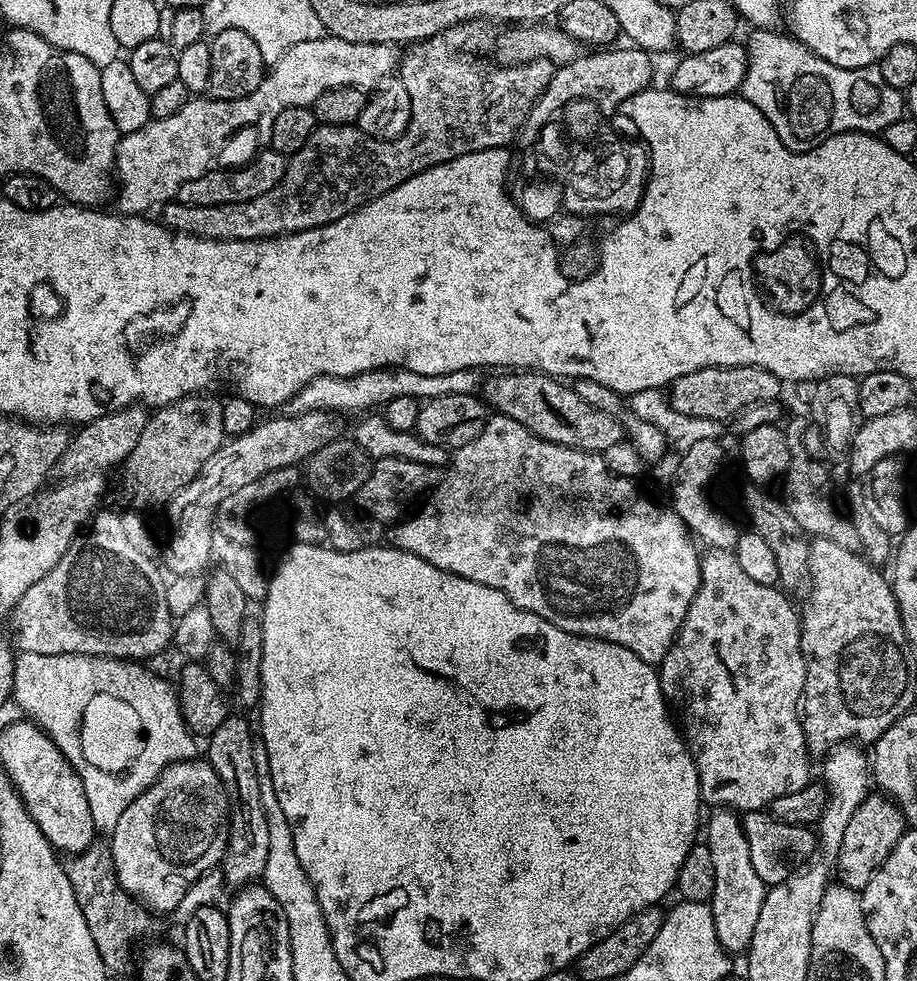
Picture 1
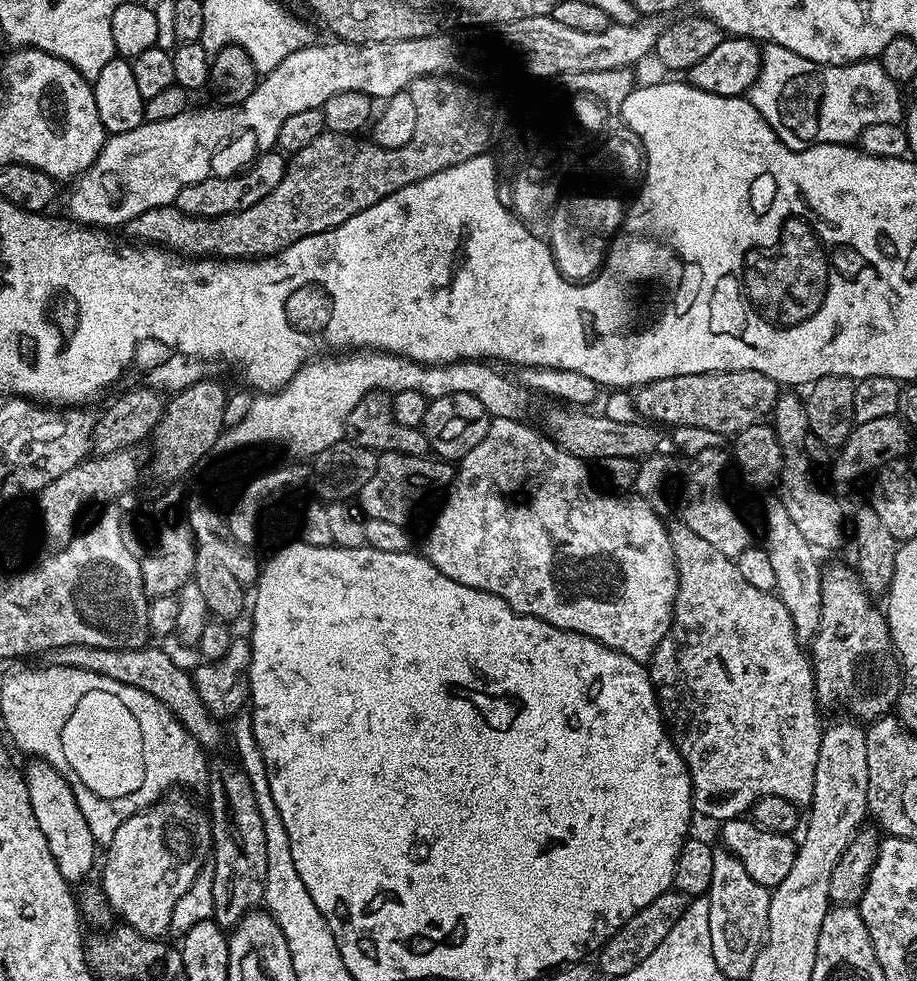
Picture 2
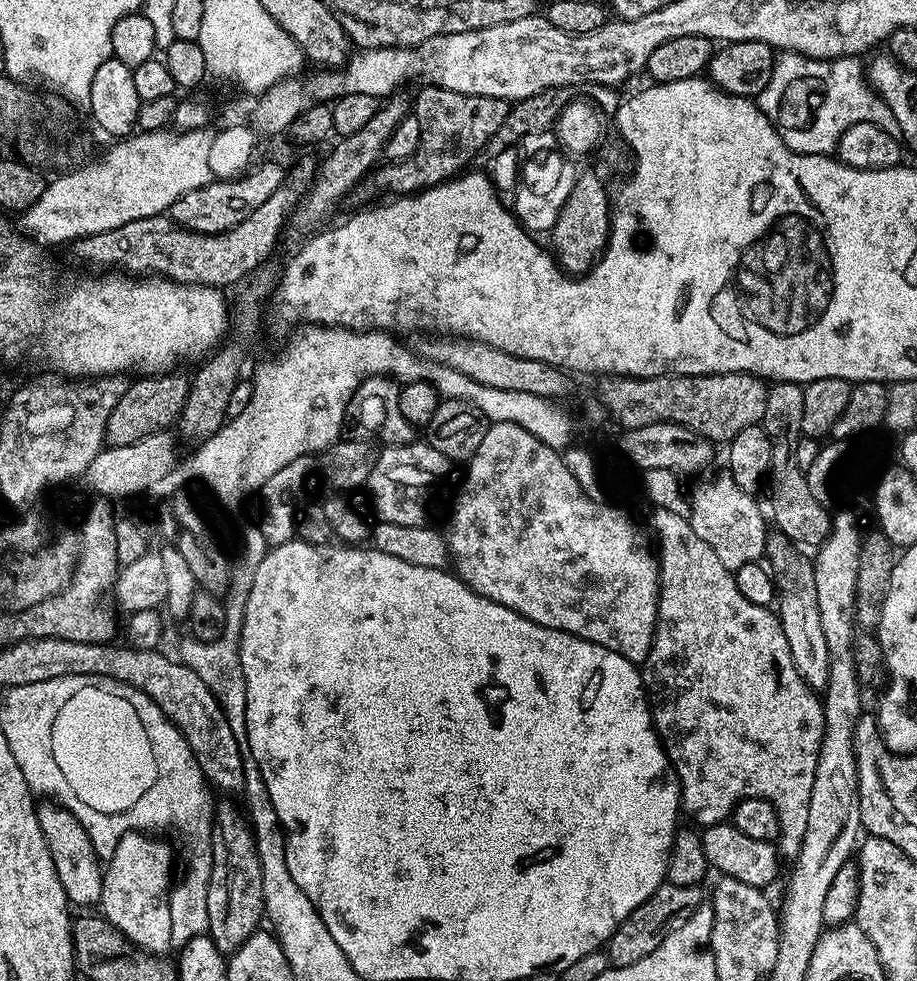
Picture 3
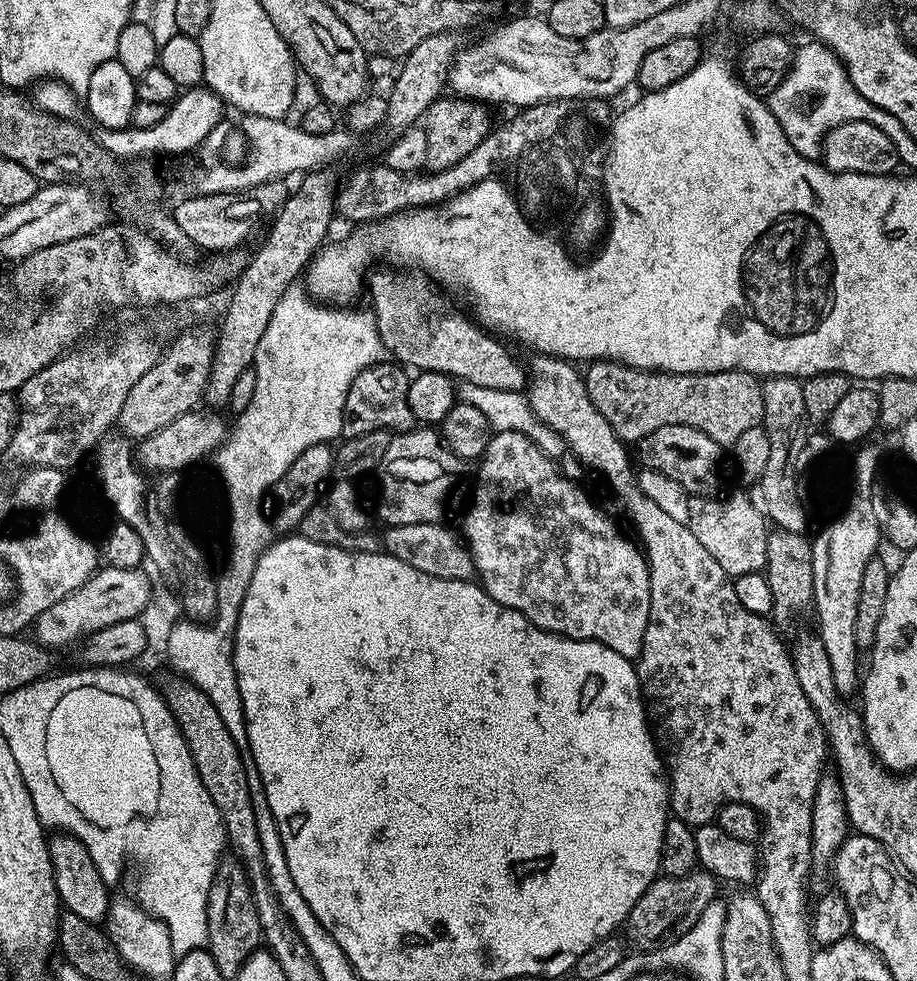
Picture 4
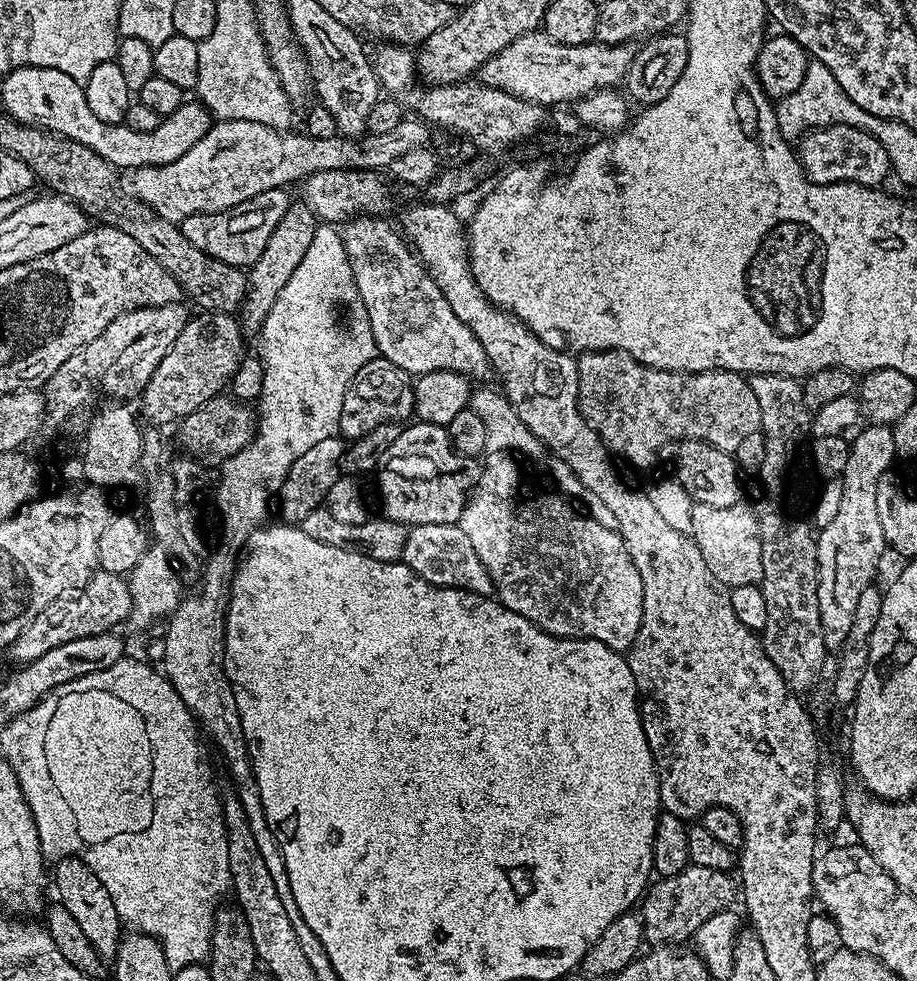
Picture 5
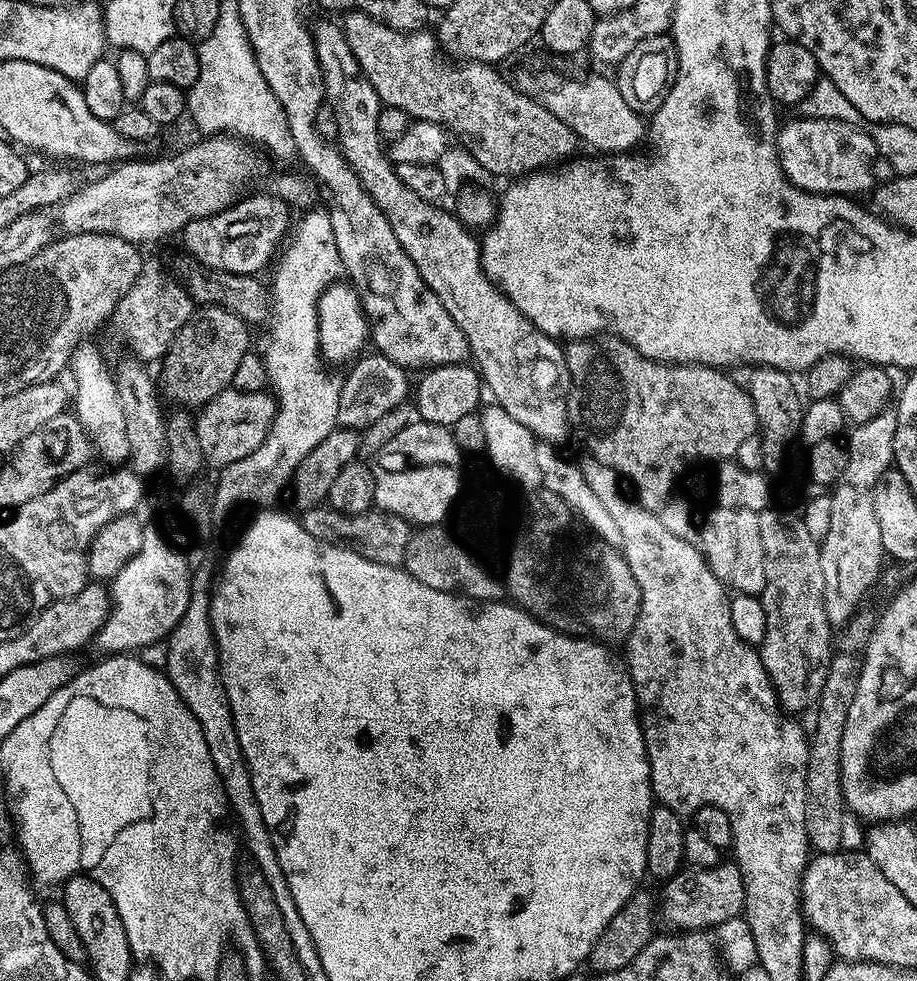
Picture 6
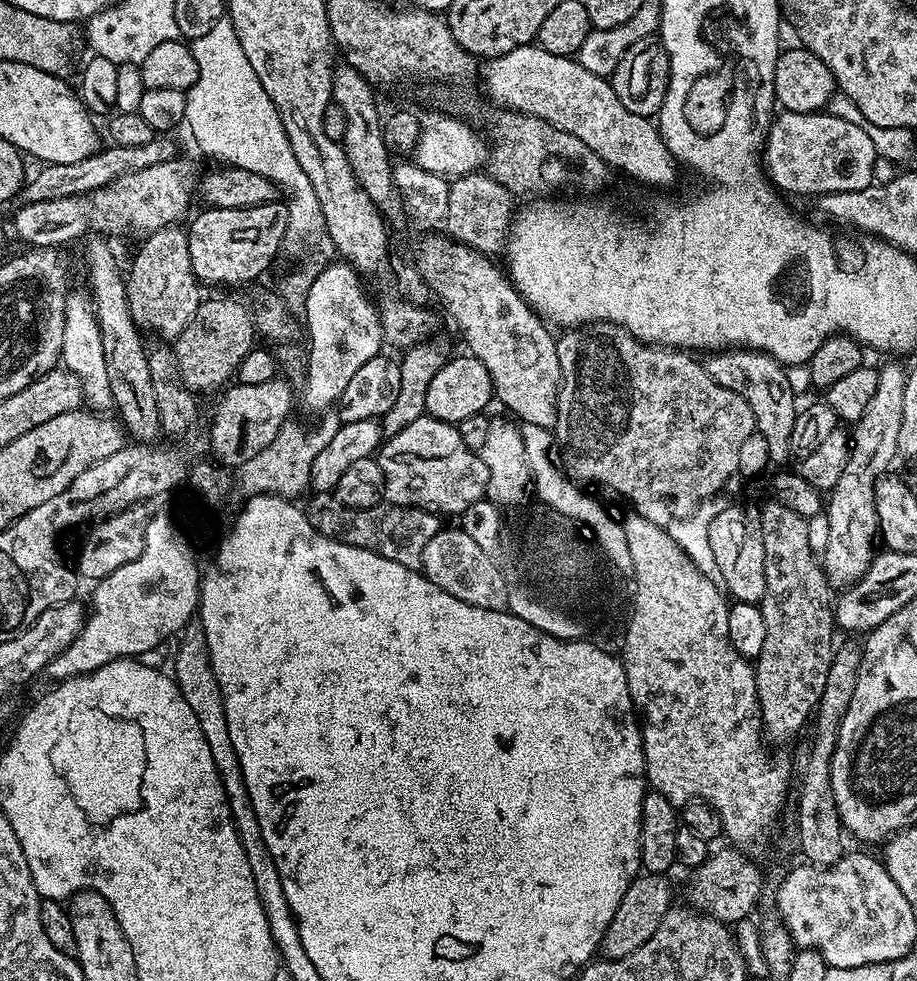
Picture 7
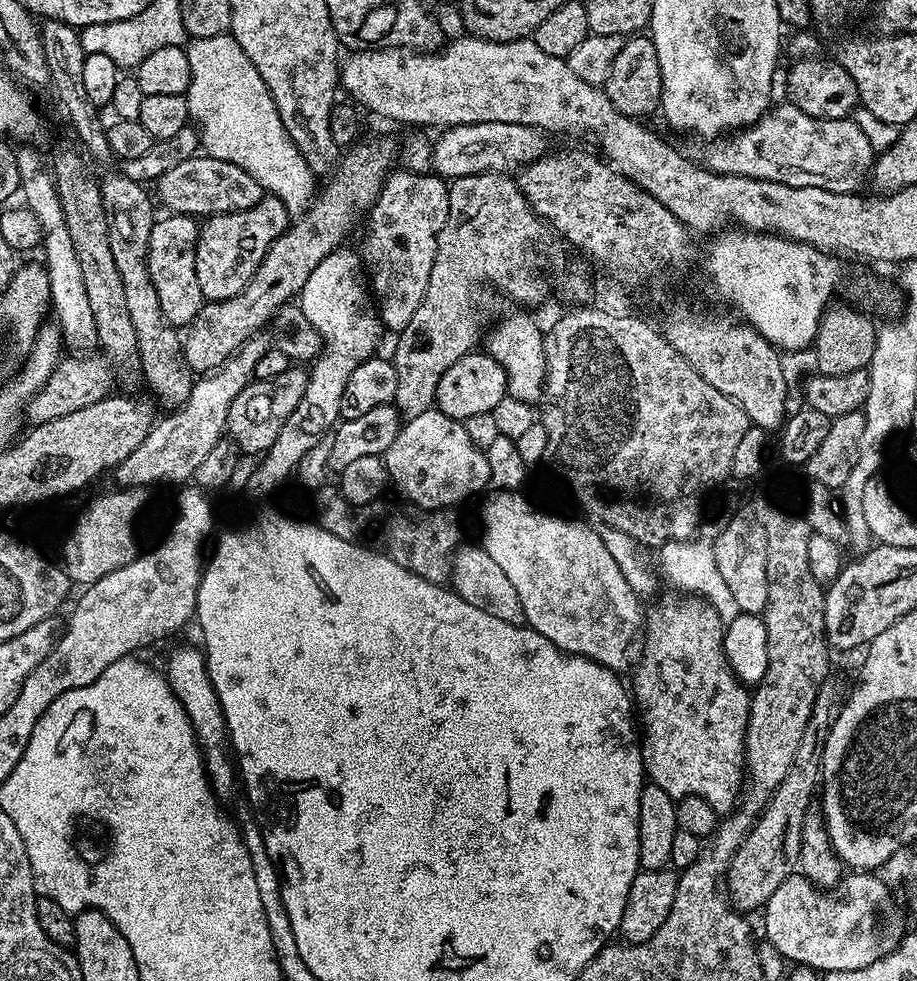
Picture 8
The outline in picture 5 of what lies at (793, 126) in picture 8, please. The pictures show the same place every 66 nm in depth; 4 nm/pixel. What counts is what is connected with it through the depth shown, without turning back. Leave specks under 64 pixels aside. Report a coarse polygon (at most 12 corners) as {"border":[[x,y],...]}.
{"border":[[814,128],[798,141],[804,173],[819,184],[875,188],[892,172],[865,128]]}

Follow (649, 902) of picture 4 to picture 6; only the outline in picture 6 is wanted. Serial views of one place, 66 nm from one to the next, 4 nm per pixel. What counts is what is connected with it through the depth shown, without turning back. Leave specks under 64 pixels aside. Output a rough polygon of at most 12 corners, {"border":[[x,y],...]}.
{"border":[[734,862],[681,870],[658,892],[669,929],[697,932],[741,915]]}

